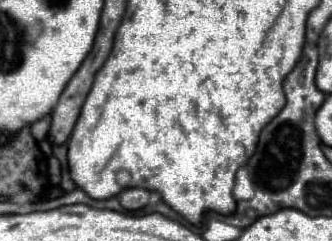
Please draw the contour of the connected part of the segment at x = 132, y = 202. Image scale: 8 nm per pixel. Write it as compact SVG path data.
M126 188L118 196L122 208L128 210L128 212L142 210L148 204L148 198L150 198L150 192L144 190L144 188Z

